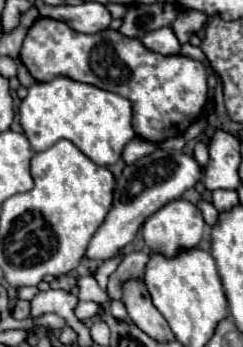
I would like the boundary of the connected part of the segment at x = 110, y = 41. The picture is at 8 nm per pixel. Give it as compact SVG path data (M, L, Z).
M38 18L28 28L20 60L38 82L66 76L128 98L134 104L134 130L150 142L184 134L190 124L198 122L208 102L208 72L202 62L182 54L162 56L150 52L140 40L126 38L116 30L80 34L60 20Z

